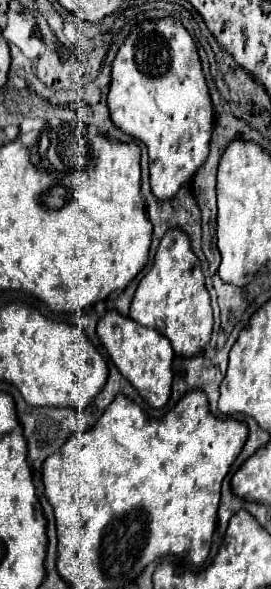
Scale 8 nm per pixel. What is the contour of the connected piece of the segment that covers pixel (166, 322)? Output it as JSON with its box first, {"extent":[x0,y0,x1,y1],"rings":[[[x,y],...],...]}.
{"extent":[130,227,212,357],"rings":[[[172,227],[160,241],[160,247],[156,251],[154,257],[154,265],[152,269],[142,277],[142,281],[138,283],[138,289],[134,293],[132,305],[130,305],[130,317],[134,321],[138,321],[144,327],[152,327],[158,333],[162,333],[164,337],[168,337],[172,341],[172,349],[176,355],[180,357],[188,357],[188,355],[196,355],[200,353],[206,343],[210,341],[210,333],[212,333],[212,307],[210,307],[210,295],[204,287],[204,277],[200,271],[200,261],[198,257],[192,253],[190,249],[190,241],[184,235],[184,231],[180,231],[180,227]]]}

